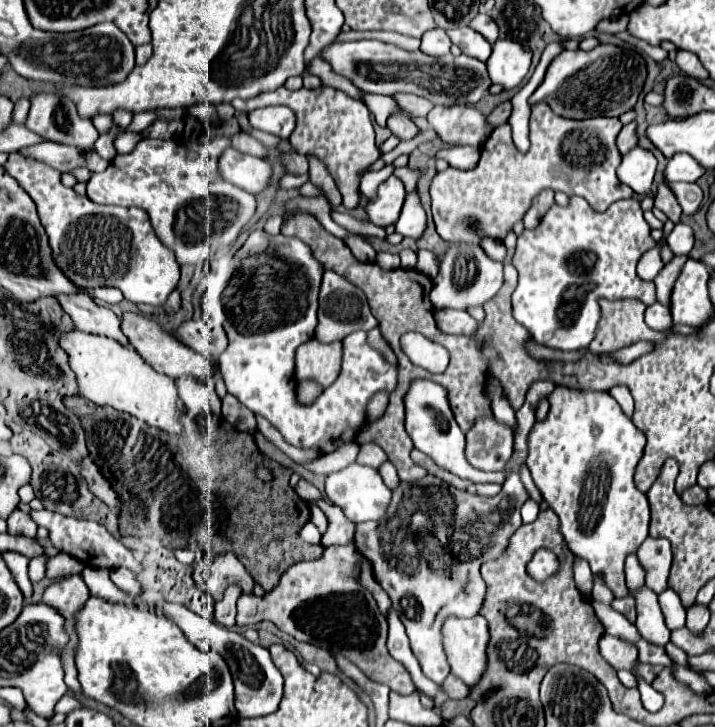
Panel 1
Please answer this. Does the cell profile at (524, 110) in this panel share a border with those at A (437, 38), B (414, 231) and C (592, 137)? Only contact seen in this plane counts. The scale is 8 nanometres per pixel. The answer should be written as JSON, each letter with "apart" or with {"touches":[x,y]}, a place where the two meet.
{"A":"apart","B":"apart","C":{"touches":[528,134]}}

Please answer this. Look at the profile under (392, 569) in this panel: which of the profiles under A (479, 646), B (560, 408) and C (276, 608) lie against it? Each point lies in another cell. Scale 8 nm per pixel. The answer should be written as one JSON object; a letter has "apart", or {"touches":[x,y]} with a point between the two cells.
{"A":{"touches":[441,635]},"B":{"touches":[525,441]},"C":{"touches":[358,550]}}

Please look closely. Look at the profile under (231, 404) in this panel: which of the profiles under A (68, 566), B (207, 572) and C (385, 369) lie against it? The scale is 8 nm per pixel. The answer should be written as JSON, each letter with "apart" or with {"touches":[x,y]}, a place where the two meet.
{"A":"apart","B":"apart","C":{"touches":[240,402]}}

